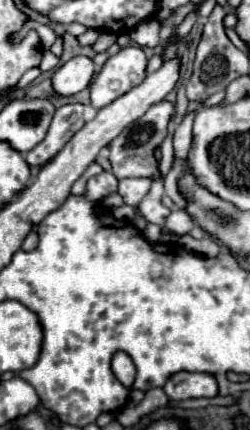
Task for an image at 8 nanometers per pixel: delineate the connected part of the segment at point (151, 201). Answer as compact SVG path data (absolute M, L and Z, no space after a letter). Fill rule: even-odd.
M162 179L152 183L152 189L148 191L148 195L144 197L144 201L138 205L138 211L144 215L144 219L148 223L156 223L156 225L164 225L164 219L170 215L170 209L164 207L162 203L162 195L164 195L164 187L162 187Z

